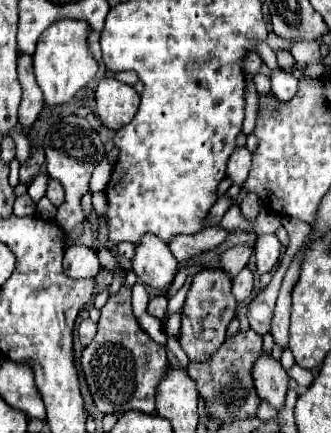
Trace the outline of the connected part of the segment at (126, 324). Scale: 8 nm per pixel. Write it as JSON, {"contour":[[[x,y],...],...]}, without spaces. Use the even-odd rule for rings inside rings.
{"contour":[[[120,274],[122,288],[116,296],[112,296],[106,306],[100,310],[98,332],[94,340],[84,348],[80,364],[84,380],[92,392],[94,406],[102,414],[120,414],[128,410],[140,410],[146,414],[154,412],[156,388],[162,376],[168,372],[168,354],[166,348],[156,344],[138,324],[132,314],[132,288],[126,284],[126,274]]]}

